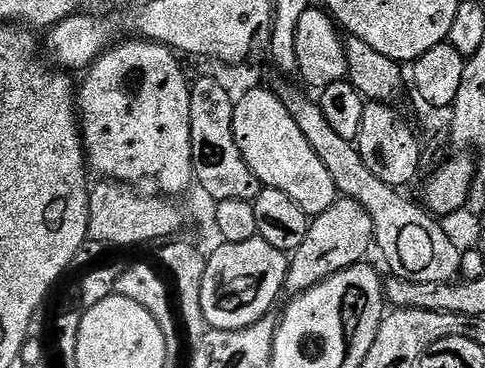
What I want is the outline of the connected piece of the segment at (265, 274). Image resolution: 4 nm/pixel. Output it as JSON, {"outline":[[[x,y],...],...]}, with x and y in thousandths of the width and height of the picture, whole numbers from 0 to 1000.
{"outline":[[[542,649],[449,666],[441,685],[431,685],[412,774],[412,840],[423,886],[445,899],[476,899],[528,883],[528,872],[567,842],[565,821],[573,799],[584,799],[596,728],[592,685],[553,666]]]}

